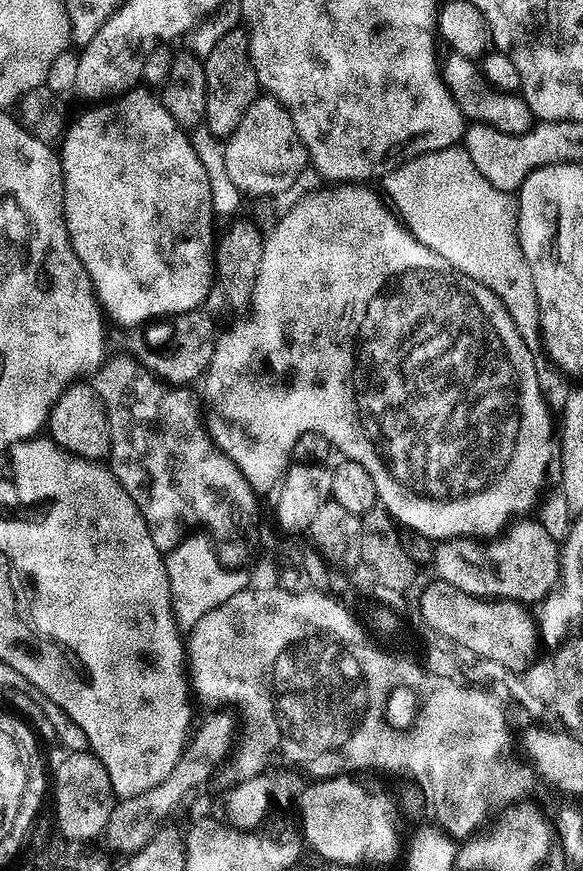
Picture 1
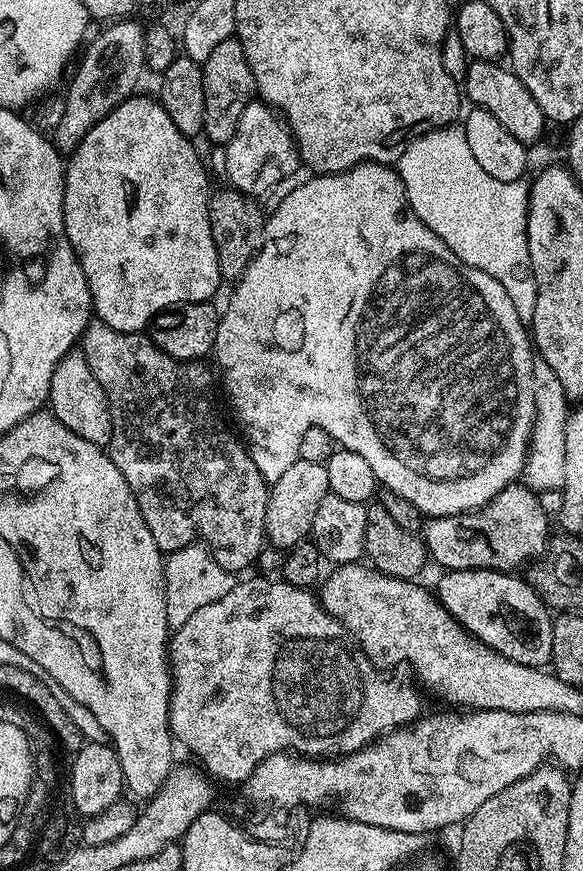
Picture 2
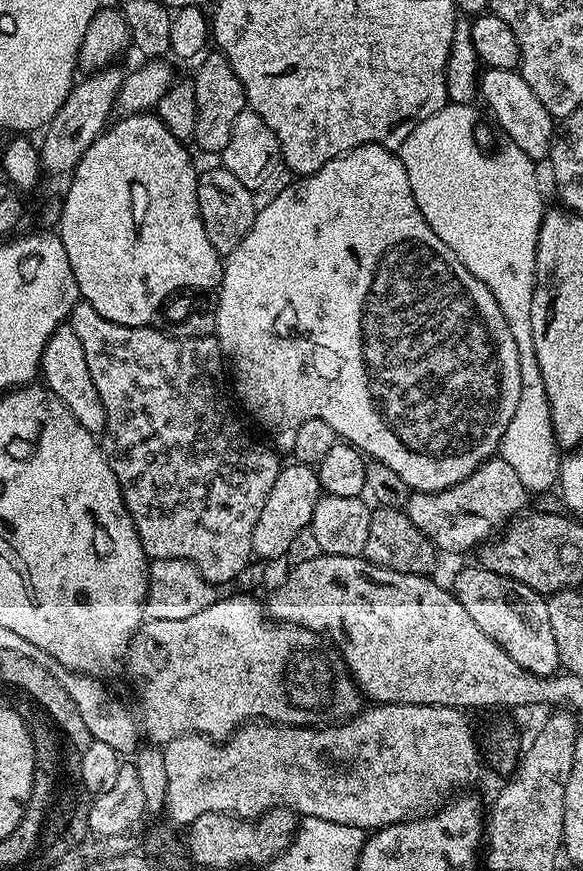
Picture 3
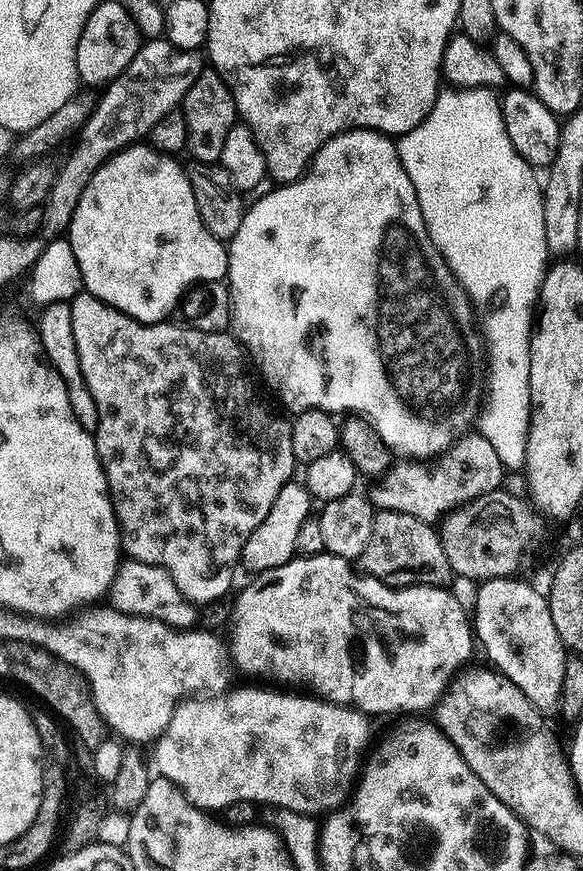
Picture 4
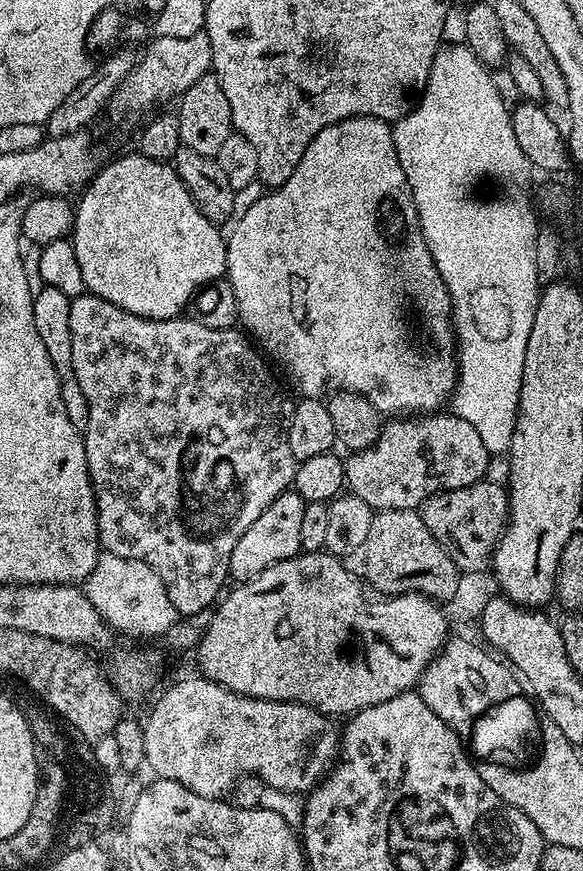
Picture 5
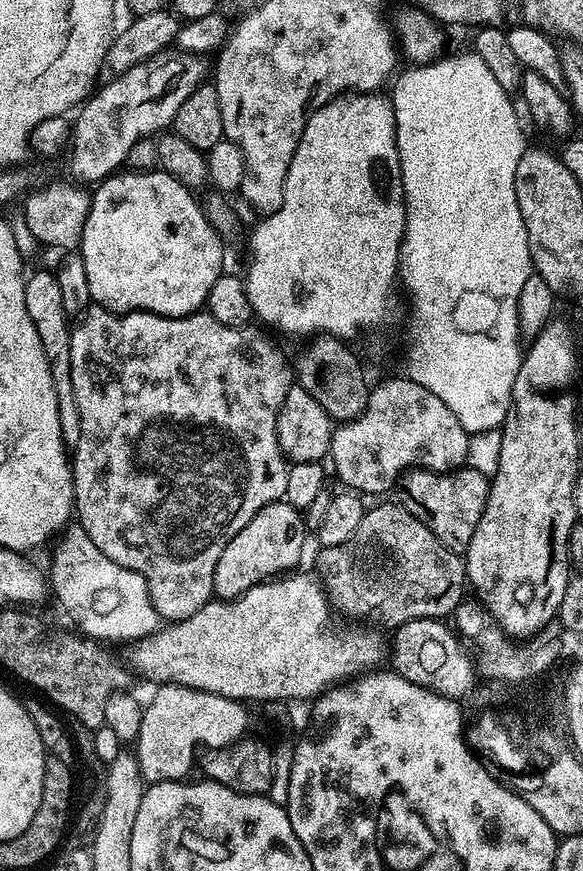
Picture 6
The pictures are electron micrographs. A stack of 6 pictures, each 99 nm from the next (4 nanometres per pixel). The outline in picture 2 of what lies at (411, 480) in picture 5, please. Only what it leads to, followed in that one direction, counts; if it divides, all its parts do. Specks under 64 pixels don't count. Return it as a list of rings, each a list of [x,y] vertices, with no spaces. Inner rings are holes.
[[[523,483],[506,486],[483,508],[464,512],[461,516],[434,516],[423,525],[422,539],[428,547],[429,557],[441,564],[444,570],[490,570],[515,573],[545,555],[550,543],[548,512],[540,505],[541,497]]]

